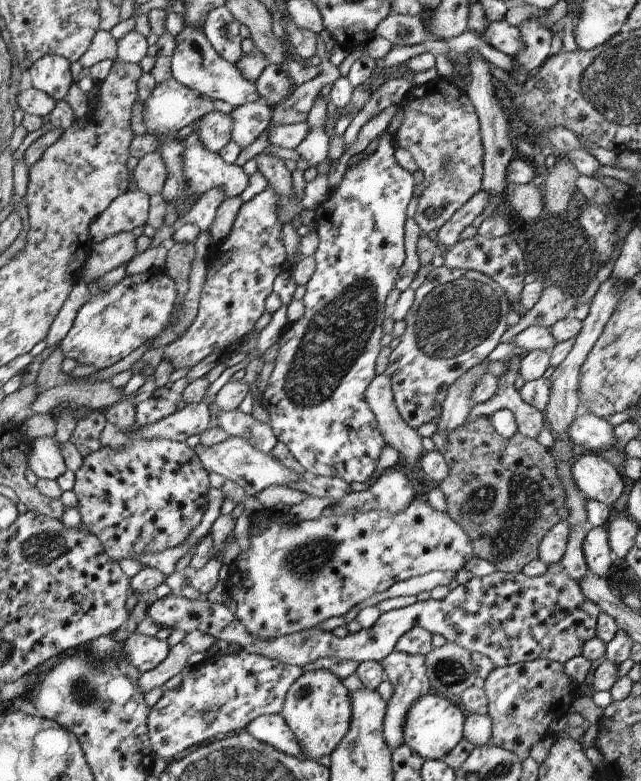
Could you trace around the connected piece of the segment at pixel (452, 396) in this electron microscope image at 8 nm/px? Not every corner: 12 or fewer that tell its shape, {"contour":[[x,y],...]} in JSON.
{"contour":[[483,363],[449,390],[437,431],[462,425],[473,404],[473,384],[487,372]]}

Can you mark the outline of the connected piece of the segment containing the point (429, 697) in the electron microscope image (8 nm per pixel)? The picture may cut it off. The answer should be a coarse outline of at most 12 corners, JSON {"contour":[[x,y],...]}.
{"contour":[[429,693],[411,704],[403,742],[426,760],[462,740],[464,714]]}

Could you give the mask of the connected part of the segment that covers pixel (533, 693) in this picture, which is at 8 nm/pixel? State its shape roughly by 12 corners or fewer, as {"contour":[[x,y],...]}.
{"contour":[[550,659],[480,683],[491,743],[522,760],[568,714],[574,684]]}

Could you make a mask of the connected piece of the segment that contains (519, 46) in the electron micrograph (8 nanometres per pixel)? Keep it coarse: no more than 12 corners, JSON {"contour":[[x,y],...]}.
{"contour":[[494,21],[482,39],[514,58],[524,43],[518,26]]}

